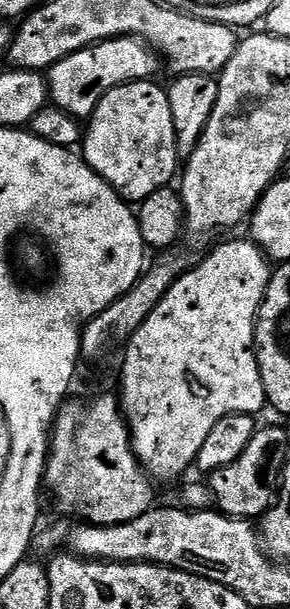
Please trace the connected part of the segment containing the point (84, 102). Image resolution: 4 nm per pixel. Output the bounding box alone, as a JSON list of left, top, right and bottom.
[45,36,157,121]

